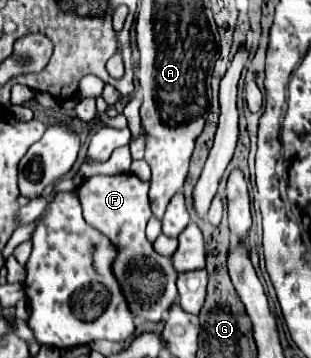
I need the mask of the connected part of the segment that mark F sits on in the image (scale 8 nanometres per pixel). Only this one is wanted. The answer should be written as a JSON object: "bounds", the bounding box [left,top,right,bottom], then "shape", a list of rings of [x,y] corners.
{"bounds":[77,173,177,321],"shape":[[[119,173],[111,177],[99,177],[97,181],[85,181],[77,187],[77,195],[83,205],[85,221],[107,235],[119,249],[113,263],[113,273],[121,283],[127,303],[133,315],[141,315],[149,321],[161,321],[163,313],[177,301],[175,269],[171,261],[155,253],[153,245],[145,239],[145,225],[151,217],[149,209],[149,183],[141,181],[133,173]]]}

